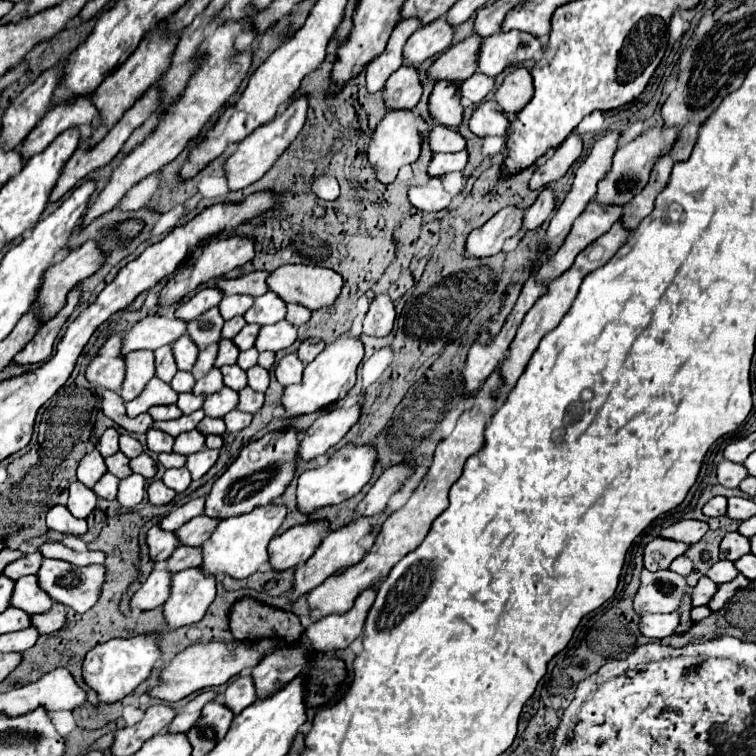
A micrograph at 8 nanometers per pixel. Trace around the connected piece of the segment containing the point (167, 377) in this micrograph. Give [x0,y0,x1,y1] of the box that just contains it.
[155,345,177,383]

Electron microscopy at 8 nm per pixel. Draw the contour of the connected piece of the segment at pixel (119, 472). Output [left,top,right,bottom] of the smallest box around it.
[105,451,131,479]

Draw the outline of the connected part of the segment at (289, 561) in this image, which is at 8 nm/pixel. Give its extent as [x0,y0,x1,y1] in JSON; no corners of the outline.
[269,521,329,571]

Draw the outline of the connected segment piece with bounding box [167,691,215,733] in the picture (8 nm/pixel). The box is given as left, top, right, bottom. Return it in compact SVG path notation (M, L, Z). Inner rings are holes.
M203 691L203 693L199 693L195 699L191 699L191 701L175 715L175 719L171 721L171 725L167 727L167 731L169 731L169 733L187 733L189 727L199 719L203 705L209 703L209 701L213 701L213 699L215 699L215 693L213 693L213 691Z

